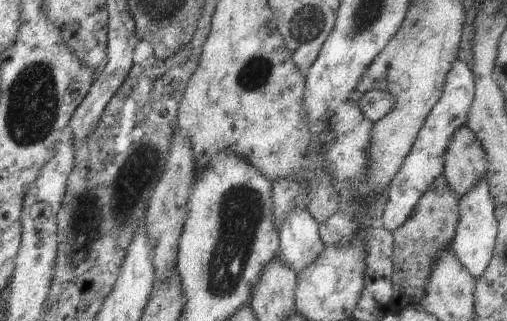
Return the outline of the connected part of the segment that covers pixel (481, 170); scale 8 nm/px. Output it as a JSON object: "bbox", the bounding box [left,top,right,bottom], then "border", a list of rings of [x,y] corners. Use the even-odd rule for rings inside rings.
{"bbox":[445,126,490,199],"border":[[[465,126],[456,133],[446,152],[445,178],[454,189],[455,194],[462,199],[468,192],[478,187],[490,170],[490,160],[482,141]]]}

